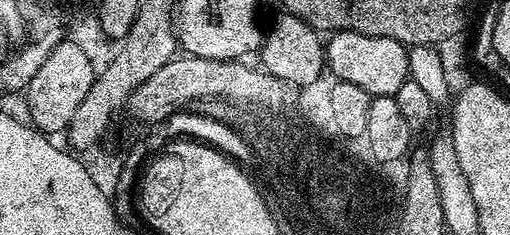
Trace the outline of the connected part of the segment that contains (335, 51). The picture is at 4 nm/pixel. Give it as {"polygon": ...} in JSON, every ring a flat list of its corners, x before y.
{"polygon":[[358,32,332,33,325,44,325,62,337,80,352,82,371,97,396,96,399,86,409,79,409,48,395,42,395,38,375,38]]}

